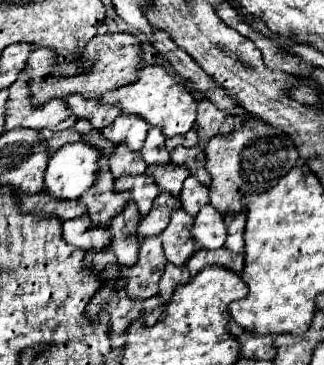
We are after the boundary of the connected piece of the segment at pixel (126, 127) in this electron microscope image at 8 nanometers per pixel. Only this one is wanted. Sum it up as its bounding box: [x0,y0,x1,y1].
[102,113,150,151]

